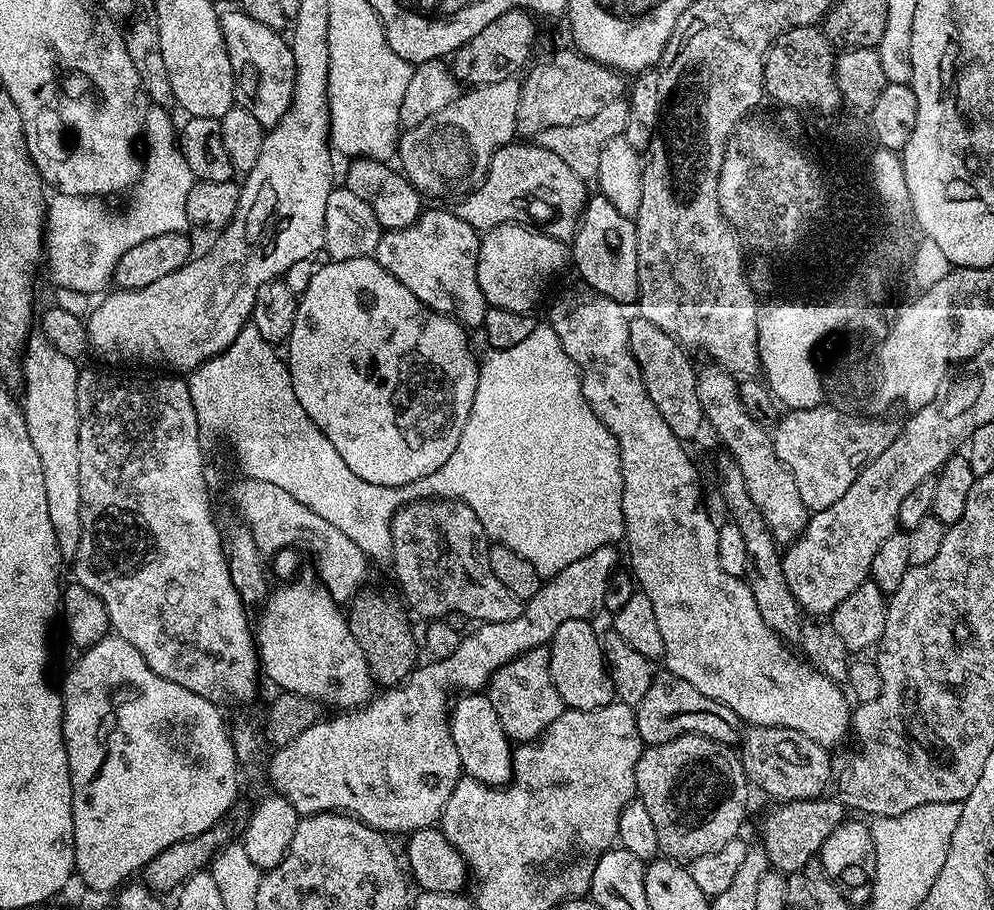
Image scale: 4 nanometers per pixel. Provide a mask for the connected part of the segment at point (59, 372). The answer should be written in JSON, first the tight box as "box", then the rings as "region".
{"box":[22,334,82,557],"region":[[[32,334],[24,350],[22,361],[22,407],[26,430],[34,450],[38,450],[38,459],[42,461],[42,479],[46,482],[46,510],[50,510],[50,526],[54,526],[54,538],[58,542],[61,557],[75,557],[78,550],[78,538],[82,536],[82,486],[78,486],[78,378],[81,369],[77,361],[58,354],[58,350],[42,334]]]}

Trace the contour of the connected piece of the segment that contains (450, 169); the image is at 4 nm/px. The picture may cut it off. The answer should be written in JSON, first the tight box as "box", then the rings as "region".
{"box":[398,78,521,198],"region":[[[513,78],[497,84],[469,87],[461,91],[450,106],[438,110],[438,114],[430,114],[426,122],[420,122],[401,135],[398,168],[419,190],[421,197],[463,198],[484,181],[496,151],[517,139],[520,85],[521,81]]]}

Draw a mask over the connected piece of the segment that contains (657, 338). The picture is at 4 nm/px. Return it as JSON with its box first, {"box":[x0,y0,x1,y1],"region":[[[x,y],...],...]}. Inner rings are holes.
{"box":[629,315,706,442],"region":[[[637,315],[629,319],[630,350],[638,362],[638,370],[642,370],[642,382],[646,382],[646,392],[650,394],[650,402],[658,406],[658,414],[674,430],[678,439],[691,442],[706,424],[704,407],[698,398],[697,365],[692,365],[692,360],[684,345],[679,344],[666,330],[658,330],[654,322]]]}

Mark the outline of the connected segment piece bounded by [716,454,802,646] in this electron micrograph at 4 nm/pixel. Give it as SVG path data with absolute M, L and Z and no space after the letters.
M730 454L723 455L716 460L716 472L720 475L720 496L724 499L729 514L732 515L729 516L731 523L736 524L738 530L742 530L742 538L746 538L748 555L746 583L754 594L754 602L758 602L758 610L761 611L762 618L766 618L766 626L774 629L781 640L789 645L799 645L802 609L796 603L794 594L786 582L781 549L772 539L762 514L756 509L754 502L750 502L750 494L746 494L746 478L742 478L742 470L738 470L738 462Z

